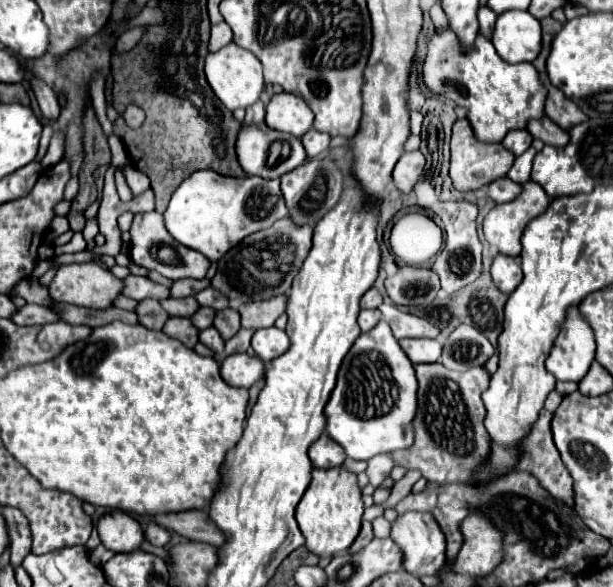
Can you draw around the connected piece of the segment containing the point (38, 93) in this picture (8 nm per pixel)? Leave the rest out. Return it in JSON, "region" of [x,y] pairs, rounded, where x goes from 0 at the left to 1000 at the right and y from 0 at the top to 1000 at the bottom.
{"region":[[[51,135],[51,148],[57,155],[57,165],[64,172],[64,182],[67,182],[67,193],[77,199],[77,203],[93,203],[96,199],[96,172],[86,158],[83,148],[77,148],[73,141],[67,141],[64,135]]]}

